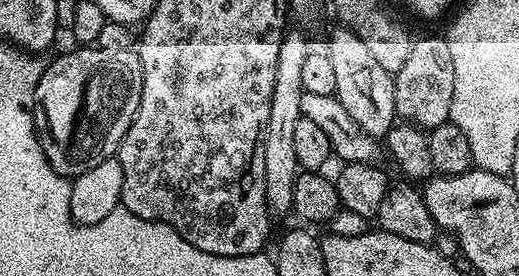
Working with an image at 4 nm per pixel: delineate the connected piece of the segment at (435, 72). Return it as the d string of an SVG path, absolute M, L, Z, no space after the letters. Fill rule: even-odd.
M441 35L426 36L423 40L415 39L412 54L408 54L408 62L404 62L404 66L393 73L393 77L394 111L405 123L429 130L449 121L454 71L452 50L448 50L448 42Z

